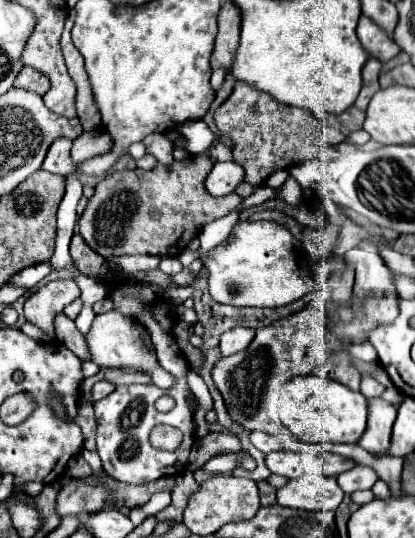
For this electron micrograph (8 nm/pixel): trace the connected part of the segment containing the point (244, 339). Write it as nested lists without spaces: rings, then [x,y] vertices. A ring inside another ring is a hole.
[[[233,327],[231,331],[227,331],[223,337],[221,337],[221,353],[223,355],[233,355],[233,353],[239,353],[243,349],[247,349],[251,345],[255,337],[255,331],[251,329],[245,329],[245,327]]]

